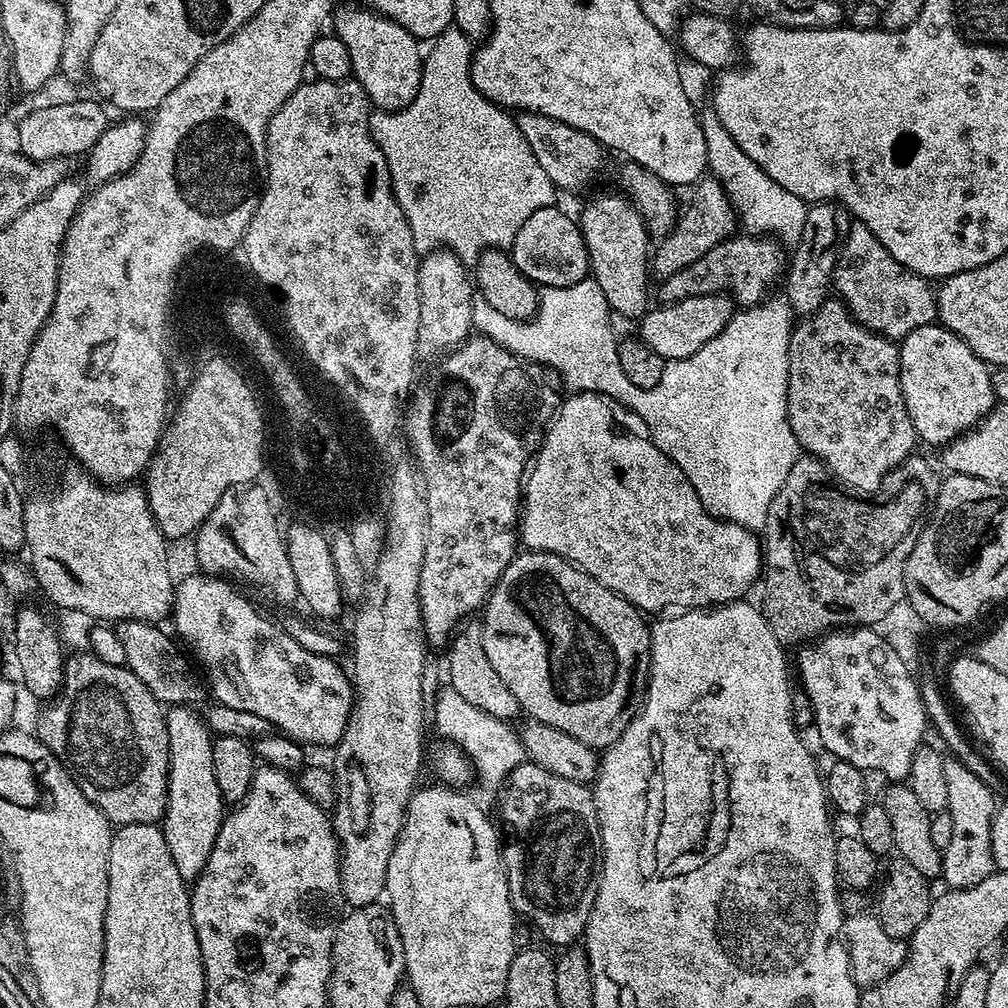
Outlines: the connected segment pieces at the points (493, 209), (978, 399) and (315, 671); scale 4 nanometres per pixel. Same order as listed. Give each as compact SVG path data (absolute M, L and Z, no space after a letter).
M449 26L445 32L440 33L431 41L430 47L432 49L429 52L427 49L424 56L424 73L420 79L420 89L414 98L414 102L410 102L410 106L405 108L373 111L369 115L368 124L372 127L372 137L378 142L378 146L388 163L392 178L392 189L410 222L410 230L417 253L423 254L432 251L437 246L443 246L449 248L459 260L463 260L465 264L472 266L475 265L477 258L484 249L498 248L504 250L511 246L518 230L522 230L522 222L526 222L526 218L530 218L530 214L534 214L534 210L550 208L557 203L558 189L546 174L546 170L542 170L541 163L534 156L534 150L530 148L530 142L522 136L522 130L518 130L516 116L511 111L501 108L499 104L492 103L474 86L471 69L474 55L473 37L465 34L462 28Z
M939 322L918 326L899 341L900 389L921 441L943 446L976 427L997 403L989 365Z
M195 574L196 576L188 576L184 581L177 583L174 588L174 599L172 601L172 614L170 617L171 623L176 623L175 635L185 640L186 643L192 644L191 655L204 663L204 668L208 671L207 683L210 685L210 692L216 695L215 699L221 704L228 704L231 708L244 708L248 712L258 714L262 718L266 718L269 725L273 729L279 730L283 735L287 736L291 740L295 740L296 743L303 746L309 746L309 744L329 744L329 746L335 746L339 744L341 738L344 737L344 731L348 725L348 719L352 713L352 705L354 703L354 684L350 679L349 673L344 672L336 665L337 661L330 656L320 656L318 653L311 653L310 650L303 649L302 646L290 638L283 627L279 623L276 624L272 620L267 620L250 601L244 597L239 596L236 592L231 592L226 585L222 584L216 578L208 577L204 574Z

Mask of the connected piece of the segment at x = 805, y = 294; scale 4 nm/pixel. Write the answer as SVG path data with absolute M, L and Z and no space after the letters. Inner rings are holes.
M830 202L813 203L807 212L806 225L794 242L794 252L783 277L784 292L788 304L797 317L803 318L820 309L829 299L832 288L832 274L836 266L840 232L845 231L850 218L844 209ZM788 270L788 272L787 272Z

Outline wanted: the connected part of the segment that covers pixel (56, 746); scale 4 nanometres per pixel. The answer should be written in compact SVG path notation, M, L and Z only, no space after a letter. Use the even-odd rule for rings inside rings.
M84 650L81 656L69 655L65 659L64 683L62 685L63 696L65 705L56 704L57 702L48 702L41 707L44 709L40 712L40 721L37 722L36 728L34 727L35 735L39 736L40 741L52 752L64 754L67 748L72 751L72 760L76 763L77 768L75 768L75 771L80 775L78 780L80 789L84 791L86 798L90 798L90 802L94 802L94 806L98 806L100 813L113 825L156 824L163 821L166 802L168 801L169 734L164 721L166 712L160 701L154 698L154 694L150 694L150 690L146 690L144 683L128 667L102 662L102 658L93 656L91 651L88 650Z

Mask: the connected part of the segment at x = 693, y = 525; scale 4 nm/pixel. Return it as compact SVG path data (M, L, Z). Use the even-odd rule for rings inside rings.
M577 391L572 394L572 397L565 399L557 408L555 416L552 417L547 425L544 438L540 441L539 448L534 453L534 459L531 461L530 467L527 469L526 475L522 481L522 507L520 509L520 522L518 525L518 540L525 549L533 552L552 552L555 556L562 557L563 560L568 560L576 567L580 568L586 574L590 574L598 582L602 582L610 590L614 590L620 596L625 596L632 605L640 609L641 613L649 614L648 612L660 612L656 614L664 614L669 610L707 610L713 606L722 604L731 604L733 600L741 599L745 595L744 591L751 586L752 583L759 581L762 576L762 544L758 539L757 533L750 528L743 528L741 524L735 524L729 520L719 520L718 517L712 516L706 510L706 506L702 506L702 502L698 498L698 494L694 490L694 486L690 486L690 482L686 478L686 474L682 474L682 470L676 463L666 454L662 454L662 450L658 450L658 446L648 436L648 428L644 424L642 418L638 418L638 414L634 414L628 408L624 408L617 402L611 400L609 396L600 396L596 392Z

